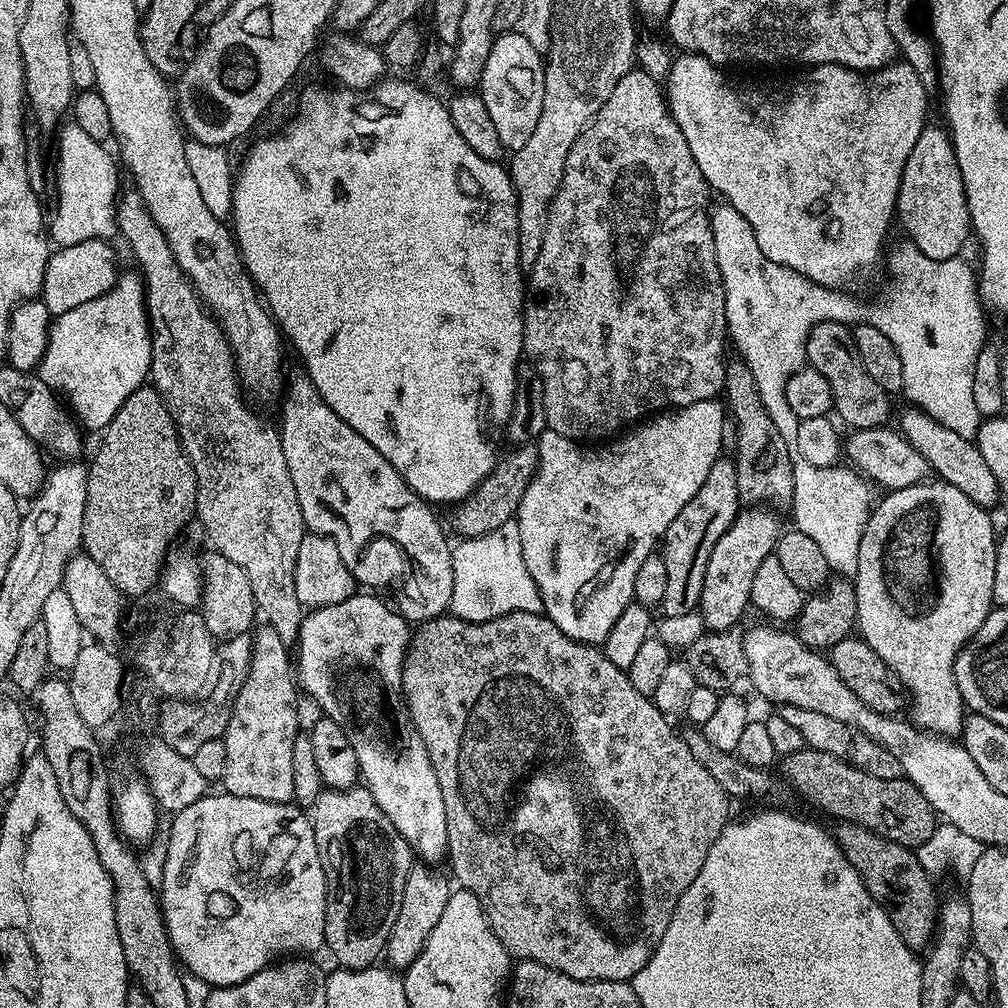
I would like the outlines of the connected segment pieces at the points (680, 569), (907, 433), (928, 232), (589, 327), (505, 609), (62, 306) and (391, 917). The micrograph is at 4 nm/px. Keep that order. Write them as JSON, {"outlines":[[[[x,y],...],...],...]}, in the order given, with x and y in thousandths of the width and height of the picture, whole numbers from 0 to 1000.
{"outlines":[[[[721,454],[710,456],[708,462],[704,462],[704,470],[700,470],[700,478],[692,482],[692,490],[688,490],[688,494],[677,502],[673,514],[665,518],[657,534],[657,551],[661,558],[661,589],[654,602],[659,611],[691,606],[696,589],[696,573],[700,573],[700,558],[704,558],[704,550],[712,534],[720,530],[735,504],[729,459]]],[[[901,403],[893,413],[892,428],[907,442],[920,458],[926,469],[934,476],[950,483],[964,498],[981,506],[991,501],[992,483],[989,474],[974,453],[971,444],[963,434],[949,431],[941,424],[935,423],[927,415],[908,403]]],[[[918,125],[907,141],[907,149],[899,157],[889,197],[891,222],[901,229],[900,237],[919,252],[919,256],[941,258],[955,251],[956,241],[962,238],[960,201],[954,173],[950,169],[944,137],[936,126]]],[[[634,69],[613,77],[613,85],[609,85],[609,90],[605,92],[605,97],[601,97],[597,109],[593,109],[581,130],[571,138],[569,145],[565,145],[565,153],[562,153],[558,181],[554,185],[554,192],[550,192],[542,216],[538,248],[534,248],[534,260],[528,262],[522,278],[520,353],[536,373],[540,384],[543,428],[553,429],[572,438],[599,438],[610,434],[620,423],[638,418],[664,403],[680,405],[688,399],[709,397],[718,389],[718,340],[721,342],[724,334],[718,281],[712,268],[712,256],[708,252],[702,194],[704,195],[704,188],[696,169],[692,169],[692,161],[688,161],[688,153],[685,153],[685,145],[681,145],[677,129],[663,110],[661,91],[656,80]]],[[[510,514],[486,530],[463,533],[454,539],[448,548],[450,584],[445,599],[447,610],[460,616],[478,617],[508,607],[539,608],[540,598],[518,553],[518,538]]],[[[86,237],[73,244],[57,247],[48,258],[41,290],[44,303],[53,313],[67,311],[74,304],[92,299],[115,282],[117,267],[113,250],[104,238]]],[[[360,780],[326,782],[308,799],[310,822],[313,828],[315,851],[323,867],[324,943],[333,947],[339,960],[368,960],[382,947],[387,923],[399,899],[399,883],[411,850],[409,840],[391,823],[391,815],[375,804],[375,796]]]]}

